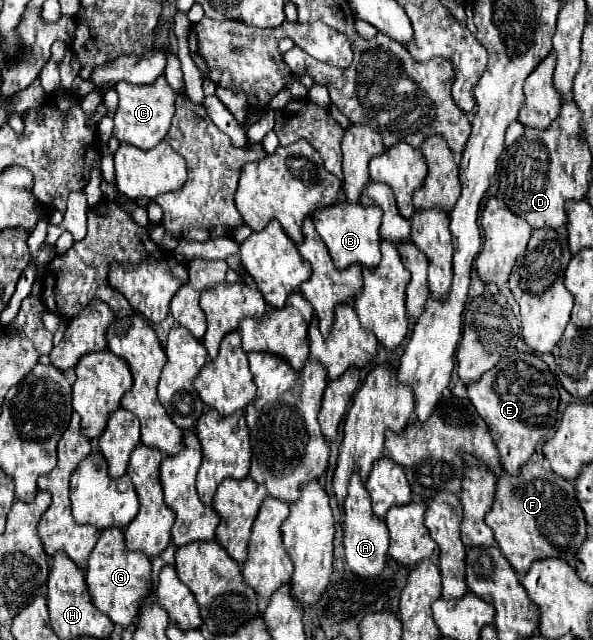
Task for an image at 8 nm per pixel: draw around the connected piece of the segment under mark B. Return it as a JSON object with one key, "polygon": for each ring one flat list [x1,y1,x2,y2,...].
{"polygon":[[337,202,337,204,331,204,327,208,313,212,313,224,315,224,317,234,325,242,325,246,333,258,333,264,339,270,347,268,353,262,373,268,381,260,381,252,379,252,381,208,351,204,351,202]]}

